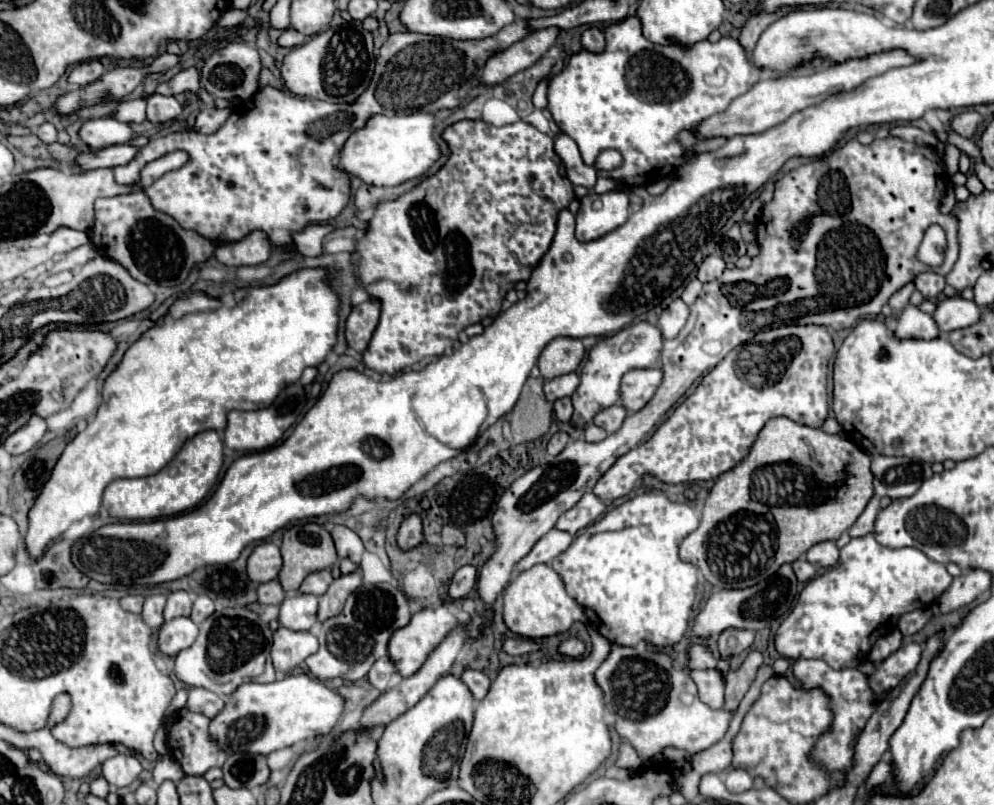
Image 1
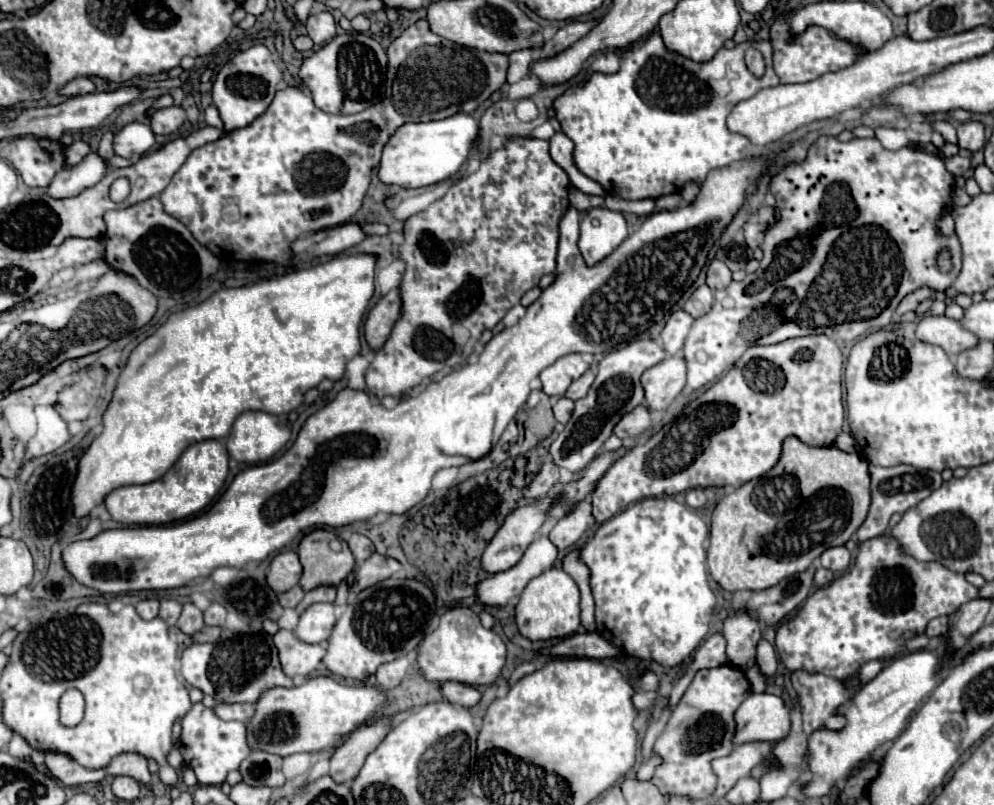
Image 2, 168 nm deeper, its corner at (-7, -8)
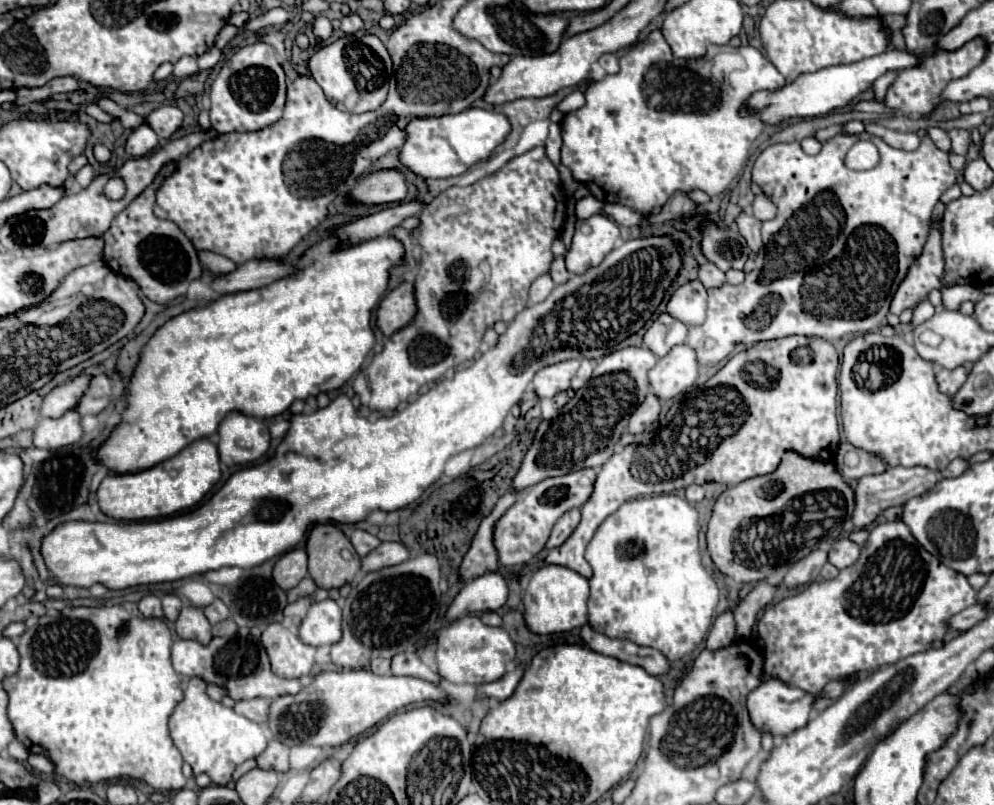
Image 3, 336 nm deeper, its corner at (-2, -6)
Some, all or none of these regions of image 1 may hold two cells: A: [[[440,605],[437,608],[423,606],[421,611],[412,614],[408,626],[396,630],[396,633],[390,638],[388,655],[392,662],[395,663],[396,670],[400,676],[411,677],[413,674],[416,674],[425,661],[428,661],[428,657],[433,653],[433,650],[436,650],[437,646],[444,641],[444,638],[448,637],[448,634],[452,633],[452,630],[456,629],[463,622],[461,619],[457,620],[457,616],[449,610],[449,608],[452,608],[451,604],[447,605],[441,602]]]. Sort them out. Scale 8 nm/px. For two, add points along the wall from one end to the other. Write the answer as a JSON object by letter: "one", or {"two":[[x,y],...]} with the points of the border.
{"A":"one"}

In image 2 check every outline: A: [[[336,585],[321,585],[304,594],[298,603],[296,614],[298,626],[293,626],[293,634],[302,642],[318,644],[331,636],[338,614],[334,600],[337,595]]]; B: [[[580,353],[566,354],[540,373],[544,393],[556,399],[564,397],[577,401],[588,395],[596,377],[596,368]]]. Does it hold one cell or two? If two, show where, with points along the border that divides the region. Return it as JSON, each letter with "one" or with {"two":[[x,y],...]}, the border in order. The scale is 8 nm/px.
{"A":{"two":[[333,603],[311,603],[297,616]]},"B":{"two":[[591,367],[565,390],[564,396]]}}

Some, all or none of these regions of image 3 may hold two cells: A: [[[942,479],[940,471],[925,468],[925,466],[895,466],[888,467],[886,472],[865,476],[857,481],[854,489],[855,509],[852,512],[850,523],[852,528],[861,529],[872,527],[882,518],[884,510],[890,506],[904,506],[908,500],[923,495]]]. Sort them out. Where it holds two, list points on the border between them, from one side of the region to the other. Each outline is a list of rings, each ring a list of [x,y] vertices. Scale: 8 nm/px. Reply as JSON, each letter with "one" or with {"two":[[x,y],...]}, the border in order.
{"A":"one"}

